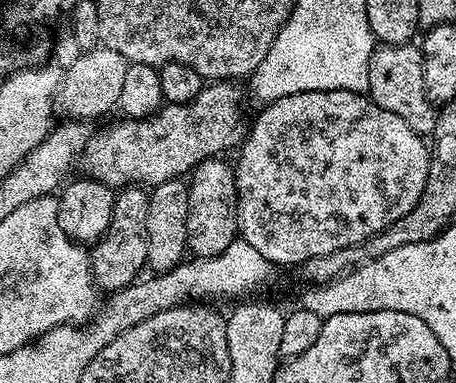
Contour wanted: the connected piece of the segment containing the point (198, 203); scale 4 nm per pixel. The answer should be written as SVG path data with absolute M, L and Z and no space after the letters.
M211 158L193 169L188 183L187 249L198 258L220 254L239 235L238 191L234 169L229 163L226 165L222 158Z

